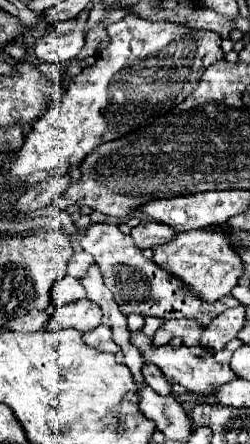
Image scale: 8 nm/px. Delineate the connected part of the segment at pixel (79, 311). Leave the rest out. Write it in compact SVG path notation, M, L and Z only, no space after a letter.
M81 299L79 303L67 303L65 307L57 307L47 327L51 331L75 327L81 333L87 333L95 329L99 323L101 323L101 307L89 299Z

